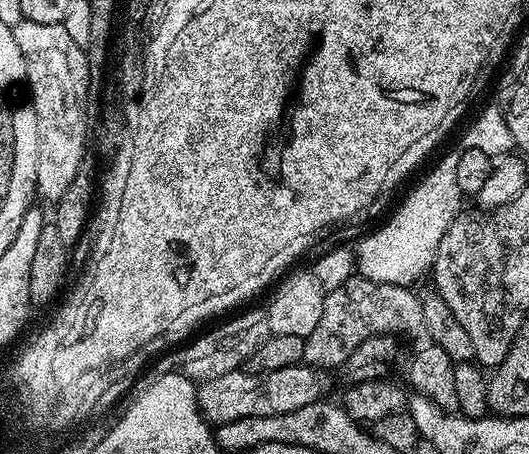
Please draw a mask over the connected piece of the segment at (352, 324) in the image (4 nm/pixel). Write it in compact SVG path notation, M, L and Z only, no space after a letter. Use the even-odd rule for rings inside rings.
M354 277L343 281L339 289L328 292L323 305L323 317L319 317L319 325L309 336L305 338L305 357L304 362L310 367L318 369L333 369L342 364L350 357L367 337L372 335L397 335L401 331L420 332L425 326L423 321L422 296L416 295L409 287L400 287L390 283L376 283L370 279Z

